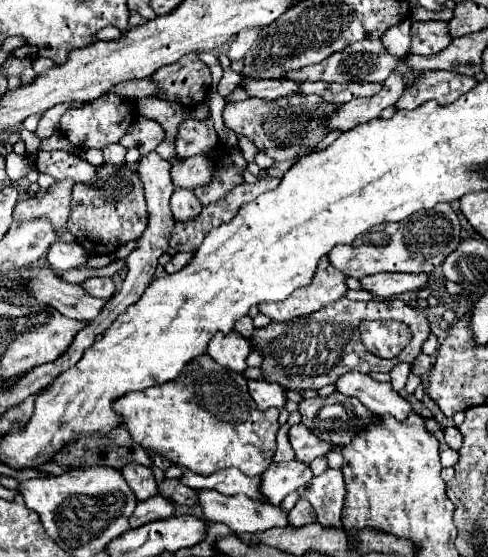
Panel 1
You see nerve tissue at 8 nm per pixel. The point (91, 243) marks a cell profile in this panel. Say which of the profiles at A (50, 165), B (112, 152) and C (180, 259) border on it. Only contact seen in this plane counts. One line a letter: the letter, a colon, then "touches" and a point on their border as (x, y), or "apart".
A: touches (91, 182)
B: touches (112, 164)
C: apart

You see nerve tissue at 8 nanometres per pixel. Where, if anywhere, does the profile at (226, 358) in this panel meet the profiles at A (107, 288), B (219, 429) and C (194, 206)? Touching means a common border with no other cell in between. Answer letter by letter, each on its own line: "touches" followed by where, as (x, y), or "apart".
A: apart
B: touches (223, 365)
C: apart

